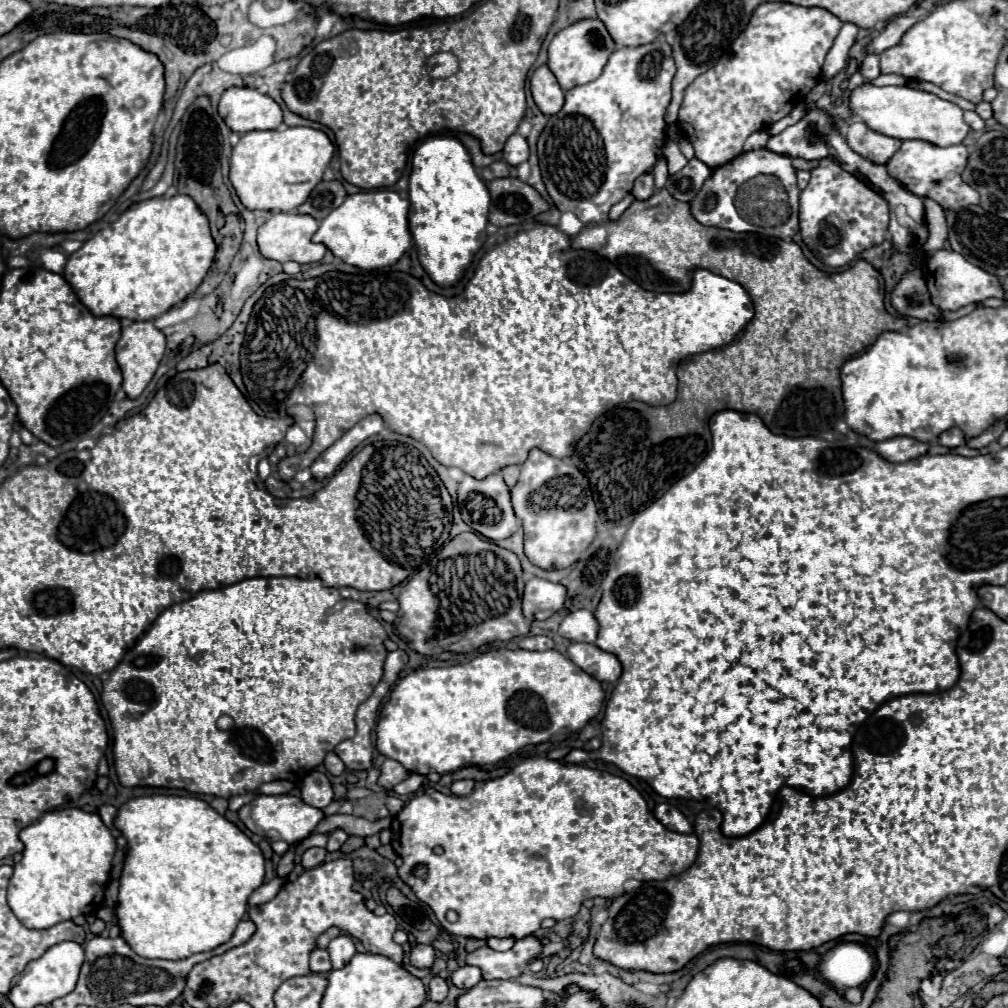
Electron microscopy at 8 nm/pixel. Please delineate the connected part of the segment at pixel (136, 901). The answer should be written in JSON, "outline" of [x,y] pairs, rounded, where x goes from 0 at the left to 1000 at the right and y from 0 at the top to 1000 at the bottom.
{"outline":[[[151,788],[121,798],[113,819],[125,831],[115,911],[119,909],[119,929],[135,946],[141,950],[181,952],[196,944],[208,944],[230,931],[246,903],[248,887],[262,873],[262,849],[234,817],[218,810],[198,792]]]}

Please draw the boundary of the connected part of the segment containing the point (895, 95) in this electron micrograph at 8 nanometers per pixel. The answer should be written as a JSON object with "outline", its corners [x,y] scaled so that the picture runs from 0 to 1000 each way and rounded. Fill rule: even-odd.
{"outline":[[[857,81],[843,91],[843,109],[867,131],[891,139],[911,137],[929,145],[944,145],[952,143],[962,131],[948,103],[903,85],[865,85],[865,81]]]}

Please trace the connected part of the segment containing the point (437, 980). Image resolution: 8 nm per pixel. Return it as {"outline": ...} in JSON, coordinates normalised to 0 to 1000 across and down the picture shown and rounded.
{"outline":[[[431,968],[425,976],[425,990],[431,992],[431,994],[438,994],[442,990],[442,986],[444,986],[442,972],[437,970],[437,968]]]}

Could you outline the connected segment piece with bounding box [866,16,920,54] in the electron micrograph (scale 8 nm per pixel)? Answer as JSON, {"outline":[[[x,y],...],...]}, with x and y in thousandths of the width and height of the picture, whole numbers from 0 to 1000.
{"outline":[[[891,16],[887,18],[885,22],[881,22],[881,26],[871,34],[867,36],[861,44],[859,44],[859,54],[875,54],[877,50],[889,46],[895,38],[895,34],[907,24],[911,22],[913,18],[901,18],[901,16]]]}

